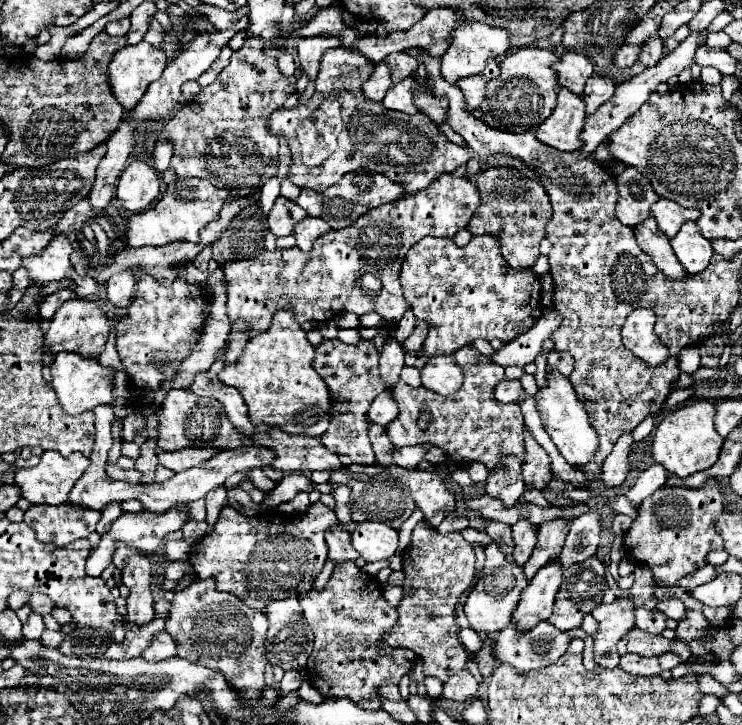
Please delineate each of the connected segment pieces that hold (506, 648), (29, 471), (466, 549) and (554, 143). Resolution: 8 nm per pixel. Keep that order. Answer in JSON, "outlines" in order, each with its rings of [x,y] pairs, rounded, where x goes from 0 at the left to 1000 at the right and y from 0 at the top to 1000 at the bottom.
{"outlines":[[[[736,855],[725,858],[717,869],[701,872],[693,861],[685,861],[679,869],[674,869],[668,874],[668,886],[666,886],[666,905],[671,913],[690,919],[698,927],[717,927],[722,921],[733,921],[744,913],[749,913],[765,894],[768,888],[768,877],[760,874],[757,869],[752,869],[749,863],[739,861]]],[[[62,621],[54,629],[54,640],[46,646],[30,646],[22,651],[19,665],[27,670],[30,684],[40,695],[86,695],[92,690],[92,681],[100,670],[100,665],[116,651],[121,643],[121,634],[113,626],[94,626],[94,629],[81,629],[81,623]]],[[[571,720],[555,734],[555,748],[547,756],[544,772],[544,825],[536,833],[536,858],[518,886],[526,891],[544,891],[558,897],[571,913],[571,932],[585,932],[593,941],[604,938],[617,924],[628,921],[633,902],[620,886],[620,866],[615,861],[617,825],[639,803],[642,767],[636,753],[620,739],[620,734],[590,737]]],[[[763,121],[752,124],[752,143],[741,163],[722,177],[722,190],[749,207],[771,210],[787,201],[782,185],[790,166],[790,143]]]]}

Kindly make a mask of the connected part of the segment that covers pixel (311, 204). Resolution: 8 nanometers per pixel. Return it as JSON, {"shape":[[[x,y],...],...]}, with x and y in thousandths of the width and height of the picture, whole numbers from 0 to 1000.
{"shape":[[[410,259],[410,262],[404,265],[404,270],[402,270],[399,281],[402,281],[402,284],[407,284],[407,287],[415,292],[415,298],[431,298],[431,284],[434,284],[431,265]]]}

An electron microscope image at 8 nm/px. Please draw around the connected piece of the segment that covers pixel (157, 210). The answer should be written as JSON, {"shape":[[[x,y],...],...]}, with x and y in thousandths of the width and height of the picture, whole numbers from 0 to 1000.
{"shape":[[[251,246],[237,248],[226,257],[226,265],[216,273],[216,279],[191,295],[181,295],[173,306],[173,337],[175,339],[221,339],[237,331],[267,334],[267,323],[275,312],[286,303],[294,303],[294,292],[299,290],[302,279],[310,273],[305,259],[291,259],[275,246]]]}

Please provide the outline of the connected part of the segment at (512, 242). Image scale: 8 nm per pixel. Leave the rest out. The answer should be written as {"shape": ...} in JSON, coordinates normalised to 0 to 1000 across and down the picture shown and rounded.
{"shape":[[[674,229],[644,237],[642,257],[647,262],[650,281],[642,287],[631,309],[631,320],[639,326],[668,326],[679,359],[693,372],[712,372],[714,367],[720,367],[728,353],[725,339],[736,328],[736,309],[744,301],[744,281],[728,248],[706,243],[695,232]]]}

